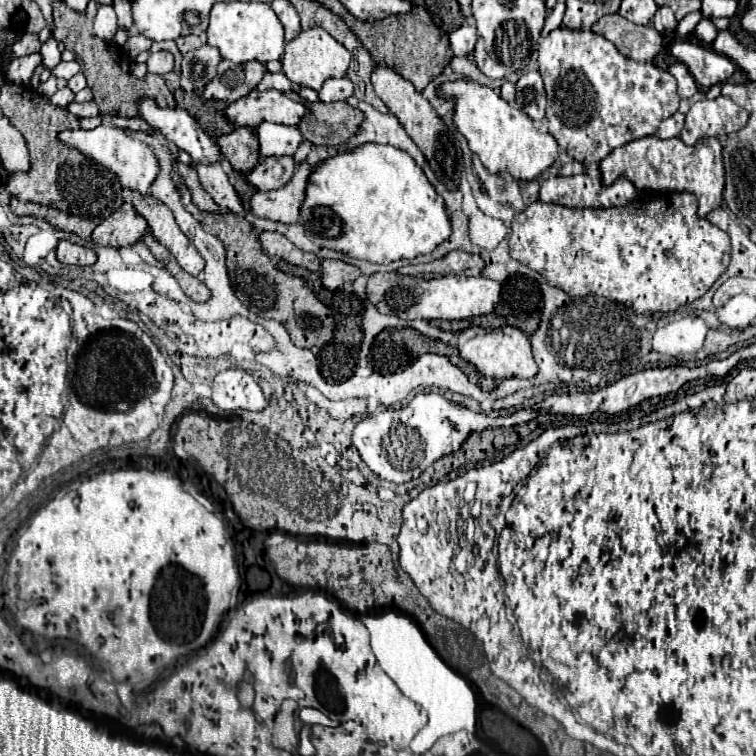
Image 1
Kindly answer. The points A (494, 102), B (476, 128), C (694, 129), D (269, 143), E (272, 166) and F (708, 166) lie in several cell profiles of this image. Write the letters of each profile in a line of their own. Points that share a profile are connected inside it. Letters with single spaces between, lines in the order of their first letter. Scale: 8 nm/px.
A B
C
D
E
F

